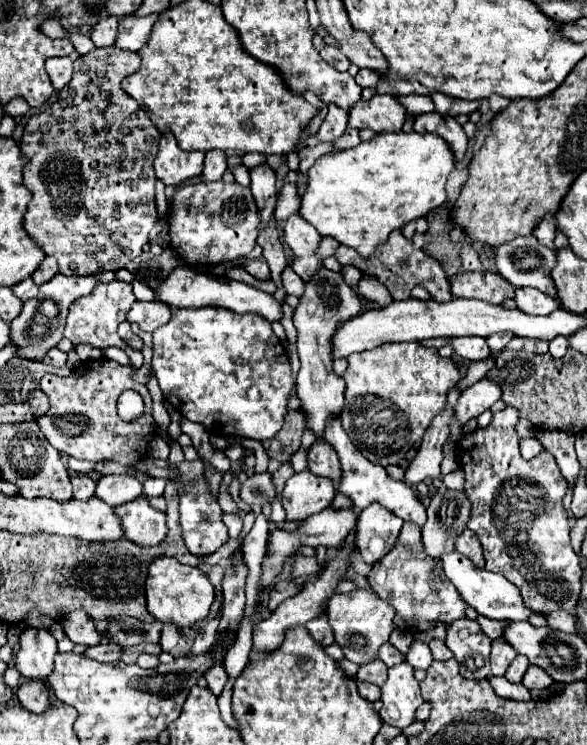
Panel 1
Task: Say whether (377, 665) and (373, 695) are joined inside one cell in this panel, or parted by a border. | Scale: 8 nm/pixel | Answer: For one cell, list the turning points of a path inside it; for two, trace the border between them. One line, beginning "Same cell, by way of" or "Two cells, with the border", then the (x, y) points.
Two cells, with the border (357, 682), (371, 683), (381, 688)

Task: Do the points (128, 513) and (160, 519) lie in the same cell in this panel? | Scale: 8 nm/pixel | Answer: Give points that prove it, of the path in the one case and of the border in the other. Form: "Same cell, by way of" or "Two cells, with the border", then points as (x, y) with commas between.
Same cell, by way of (144, 511)

